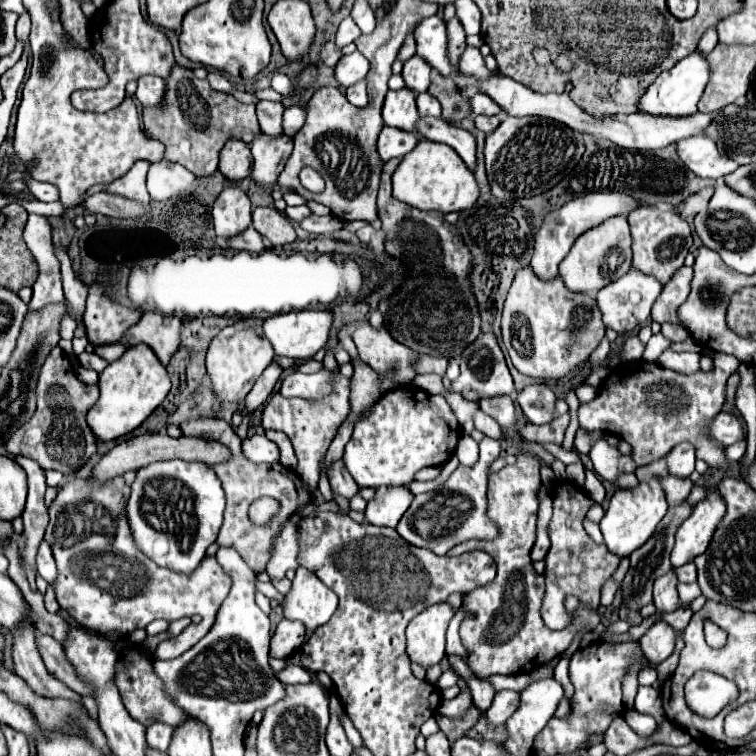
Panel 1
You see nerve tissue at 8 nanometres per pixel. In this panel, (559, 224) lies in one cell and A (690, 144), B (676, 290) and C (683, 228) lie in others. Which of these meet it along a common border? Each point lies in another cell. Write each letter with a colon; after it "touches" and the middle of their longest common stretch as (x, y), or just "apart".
A: apart
B: apart
C: touches (633, 208)

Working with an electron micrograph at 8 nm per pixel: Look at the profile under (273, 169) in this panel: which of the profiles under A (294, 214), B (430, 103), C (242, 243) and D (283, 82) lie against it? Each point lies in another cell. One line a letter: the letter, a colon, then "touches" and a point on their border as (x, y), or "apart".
A: apart
B: apart
C: apart
D: apart

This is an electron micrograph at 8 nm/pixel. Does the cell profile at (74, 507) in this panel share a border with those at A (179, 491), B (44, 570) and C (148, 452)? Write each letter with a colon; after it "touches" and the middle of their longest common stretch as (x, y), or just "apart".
A: touches (144, 553)
B: touches (53, 558)
C: touches (105, 480)

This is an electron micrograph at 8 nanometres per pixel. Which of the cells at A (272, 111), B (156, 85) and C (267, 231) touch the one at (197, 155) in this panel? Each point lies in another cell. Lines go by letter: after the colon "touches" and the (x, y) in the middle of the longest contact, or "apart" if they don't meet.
A: touches (257, 118)
B: touches (163, 100)
C: apart

